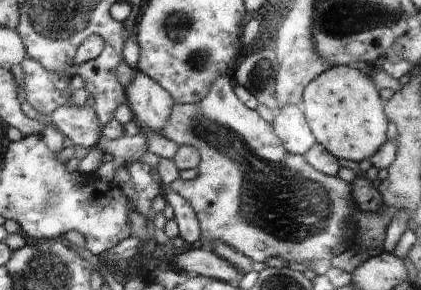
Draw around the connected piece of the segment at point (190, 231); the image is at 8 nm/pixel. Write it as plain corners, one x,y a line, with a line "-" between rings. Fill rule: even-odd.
162,185
161,194
173,207
175,223
178,225
179,236
183,241
193,245
199,240
203,240
203,231
200,229
200,220
196,215
196,211
192,208
192,204
181,194
175,193
170,185

